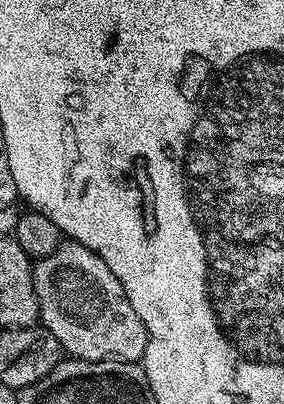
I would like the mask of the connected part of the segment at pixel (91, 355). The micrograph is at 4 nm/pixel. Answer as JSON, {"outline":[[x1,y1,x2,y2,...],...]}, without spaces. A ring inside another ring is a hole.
{"outline":[[72,240,62,241,45,258,38,258,33,262,33,287,39,304,40,325,59,340,62,351,73,358,82,358,92,362,102,362,108,358,119,362,140,363,145,357,149,333,139,320,135,308,131,308,131,300,127,300,123,284,103,264,103,260,91,248]]}

